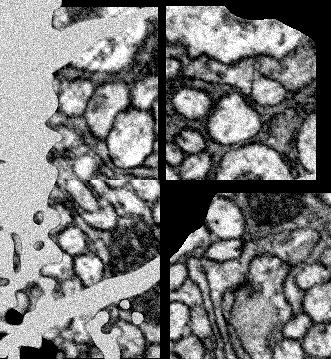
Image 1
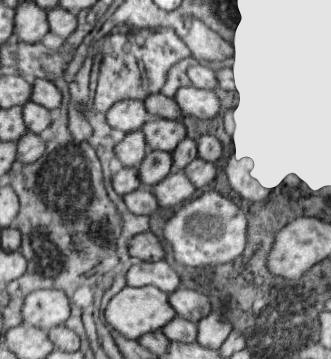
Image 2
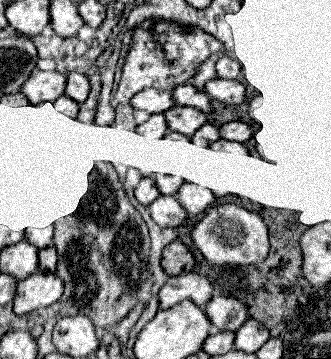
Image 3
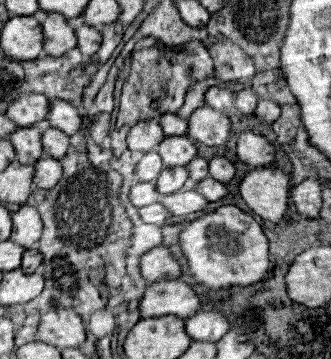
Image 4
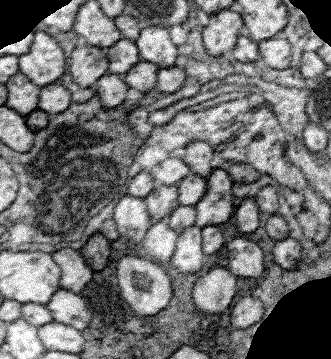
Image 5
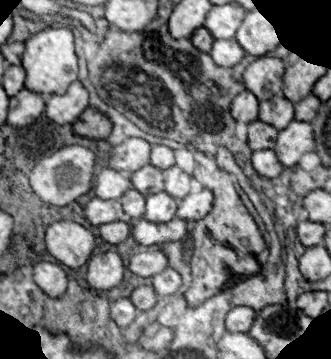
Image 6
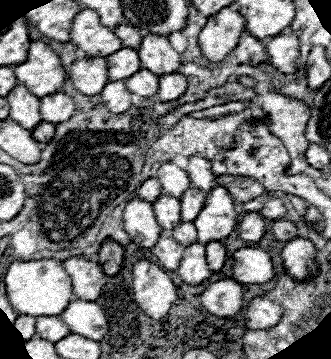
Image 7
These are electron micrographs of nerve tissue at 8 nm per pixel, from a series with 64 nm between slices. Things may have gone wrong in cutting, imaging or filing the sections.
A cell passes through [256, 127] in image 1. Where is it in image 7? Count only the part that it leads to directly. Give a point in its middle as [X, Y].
[222, 299]

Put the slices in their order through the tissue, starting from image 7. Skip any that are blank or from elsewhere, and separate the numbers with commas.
7, 5, 6, 3, 2, 4, 1

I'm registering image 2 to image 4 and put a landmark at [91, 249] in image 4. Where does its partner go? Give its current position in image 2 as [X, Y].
[68, 231]

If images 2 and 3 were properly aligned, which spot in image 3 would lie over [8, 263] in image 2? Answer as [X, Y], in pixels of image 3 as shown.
[39, 288]

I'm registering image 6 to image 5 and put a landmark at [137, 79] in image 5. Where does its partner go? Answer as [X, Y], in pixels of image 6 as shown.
[255, 131]

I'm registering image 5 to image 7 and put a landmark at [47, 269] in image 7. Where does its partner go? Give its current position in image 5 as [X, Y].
[37, 263]

